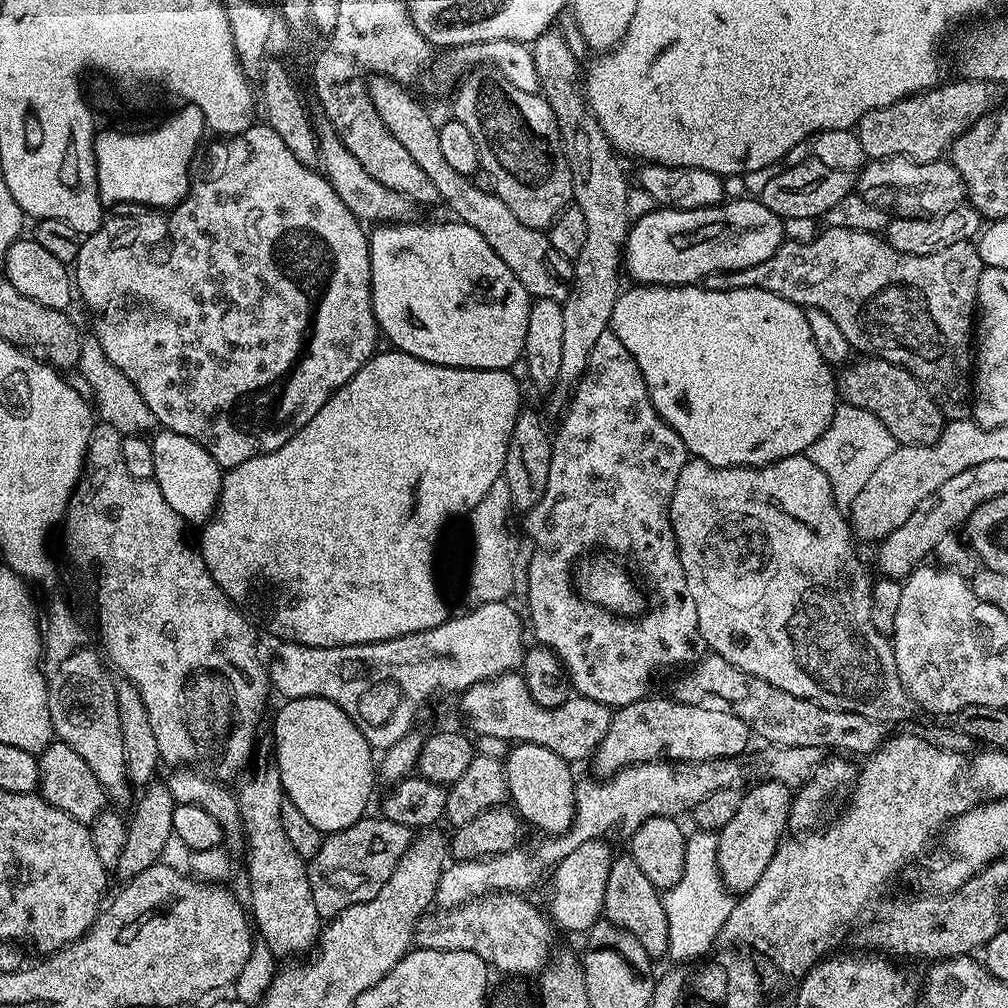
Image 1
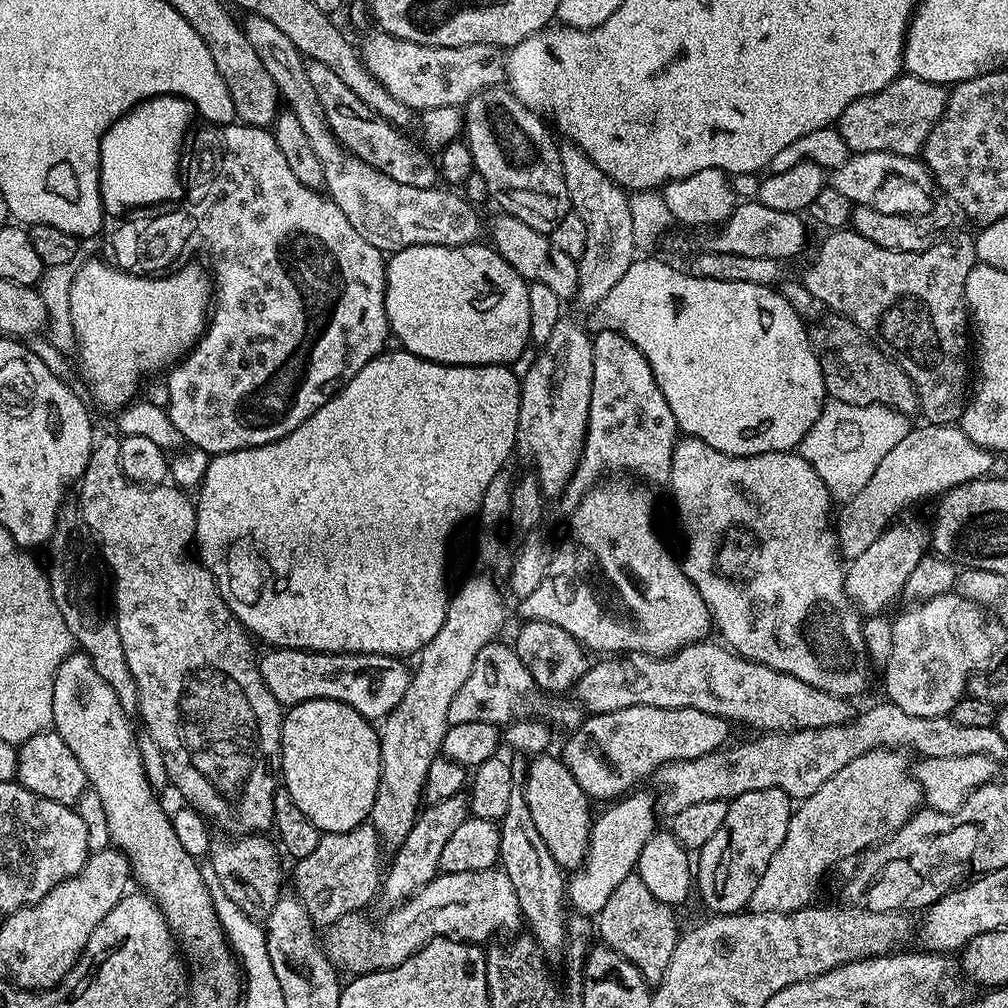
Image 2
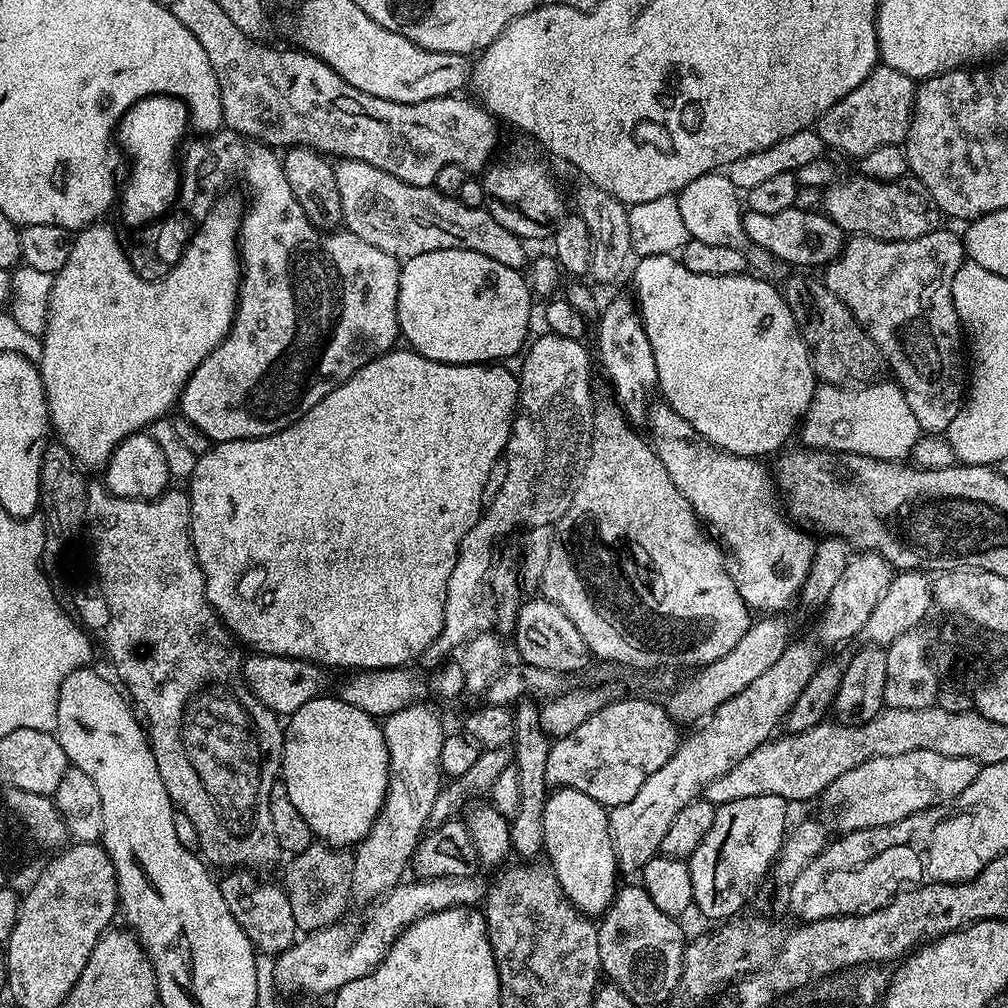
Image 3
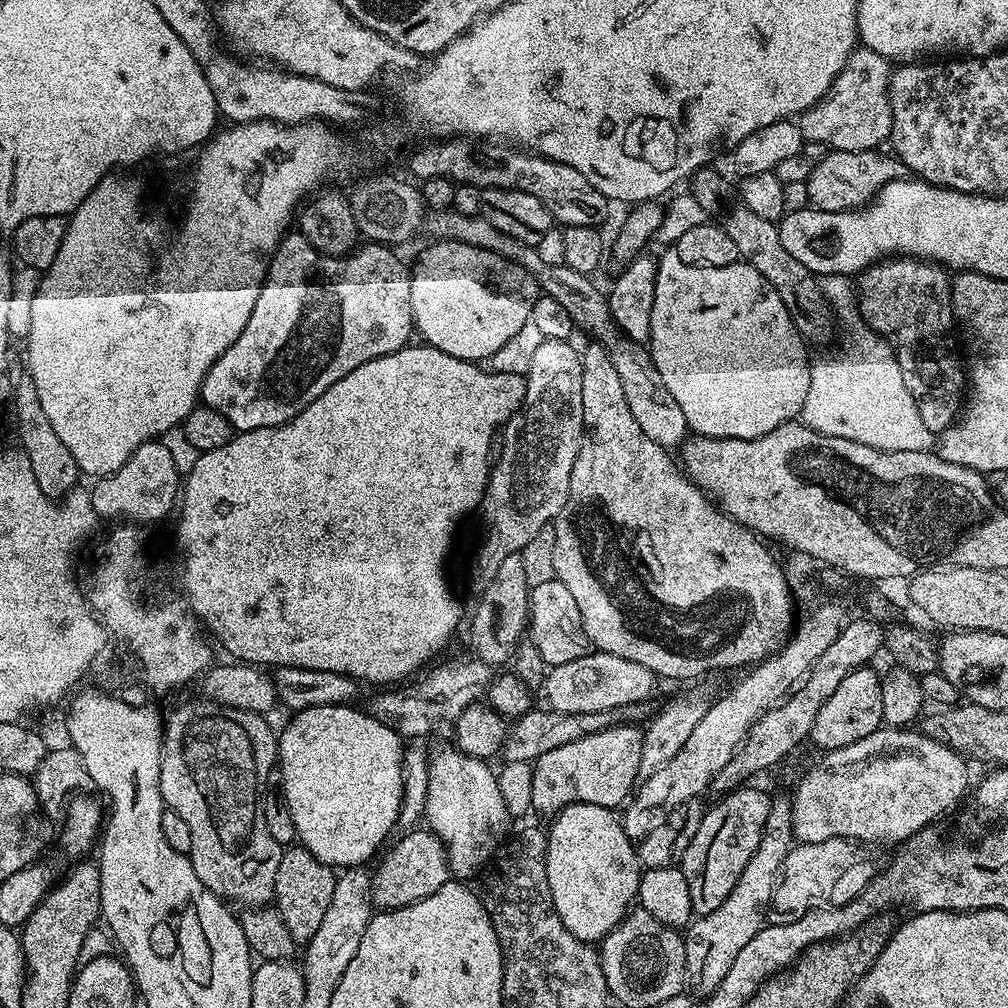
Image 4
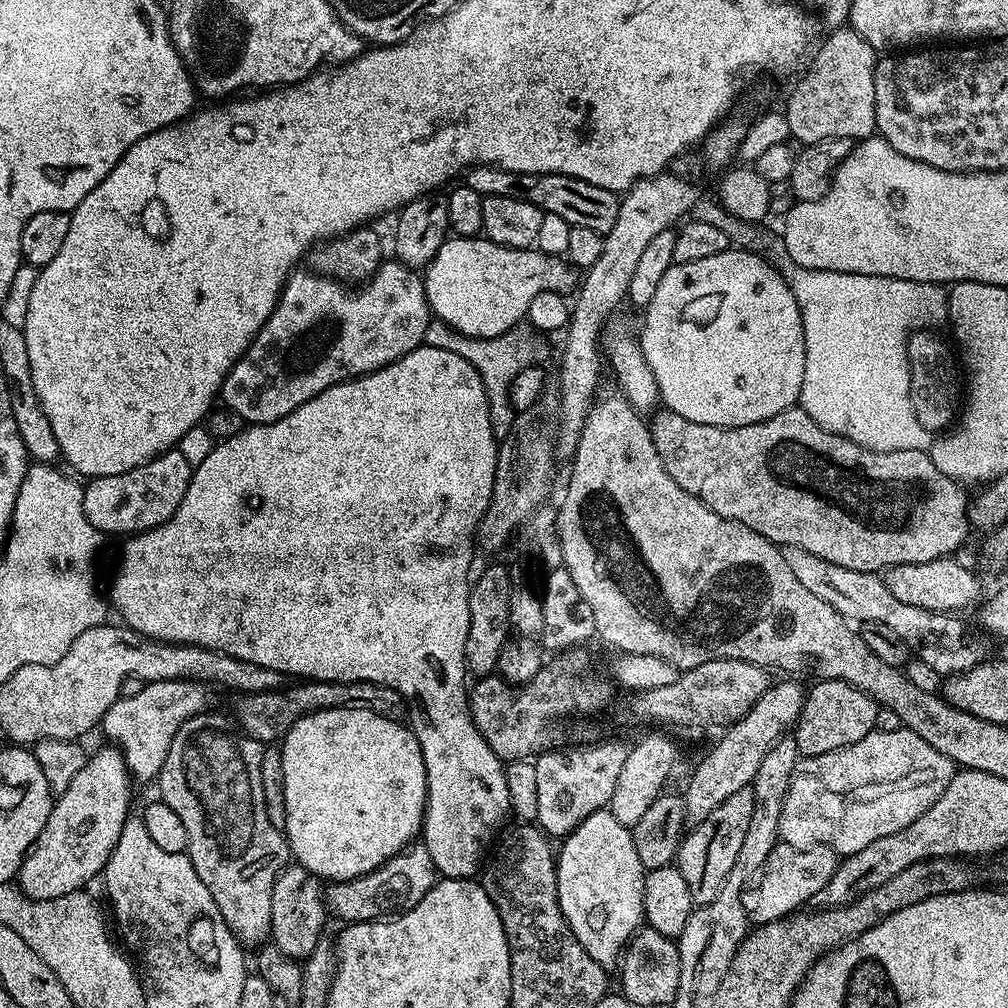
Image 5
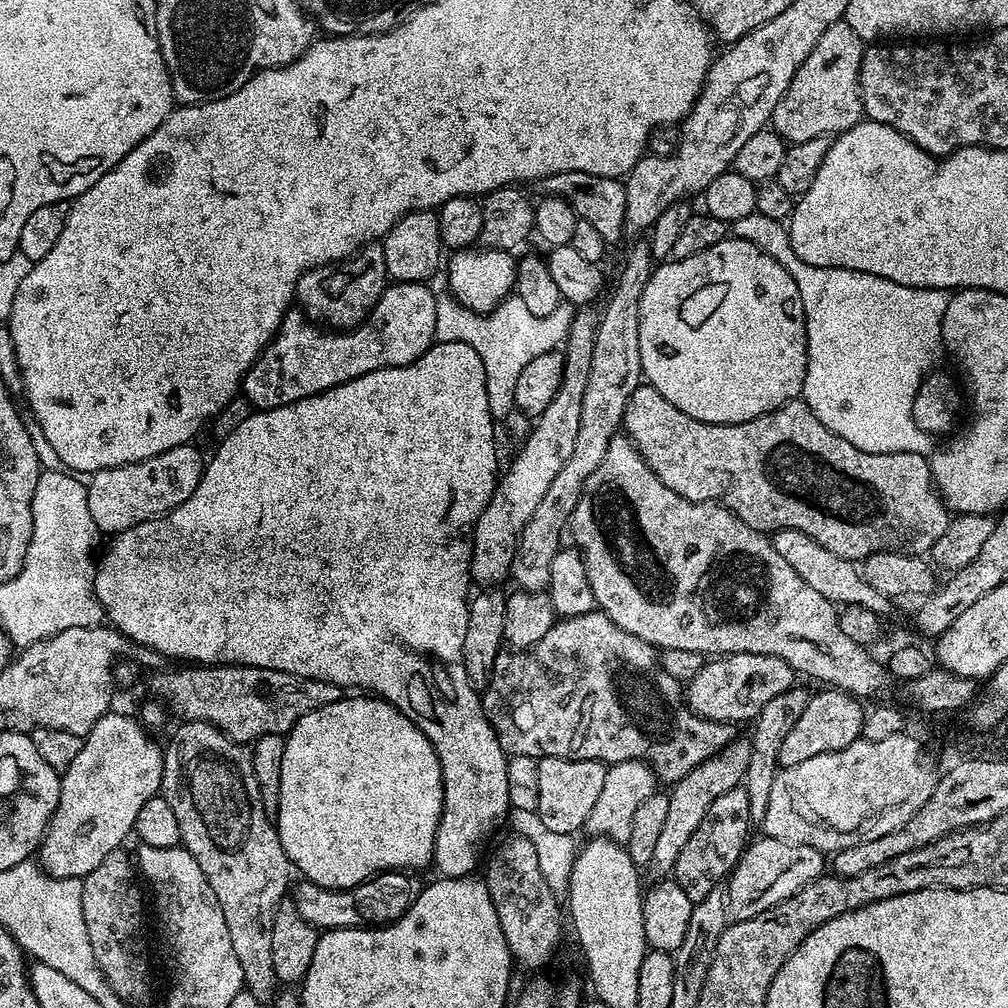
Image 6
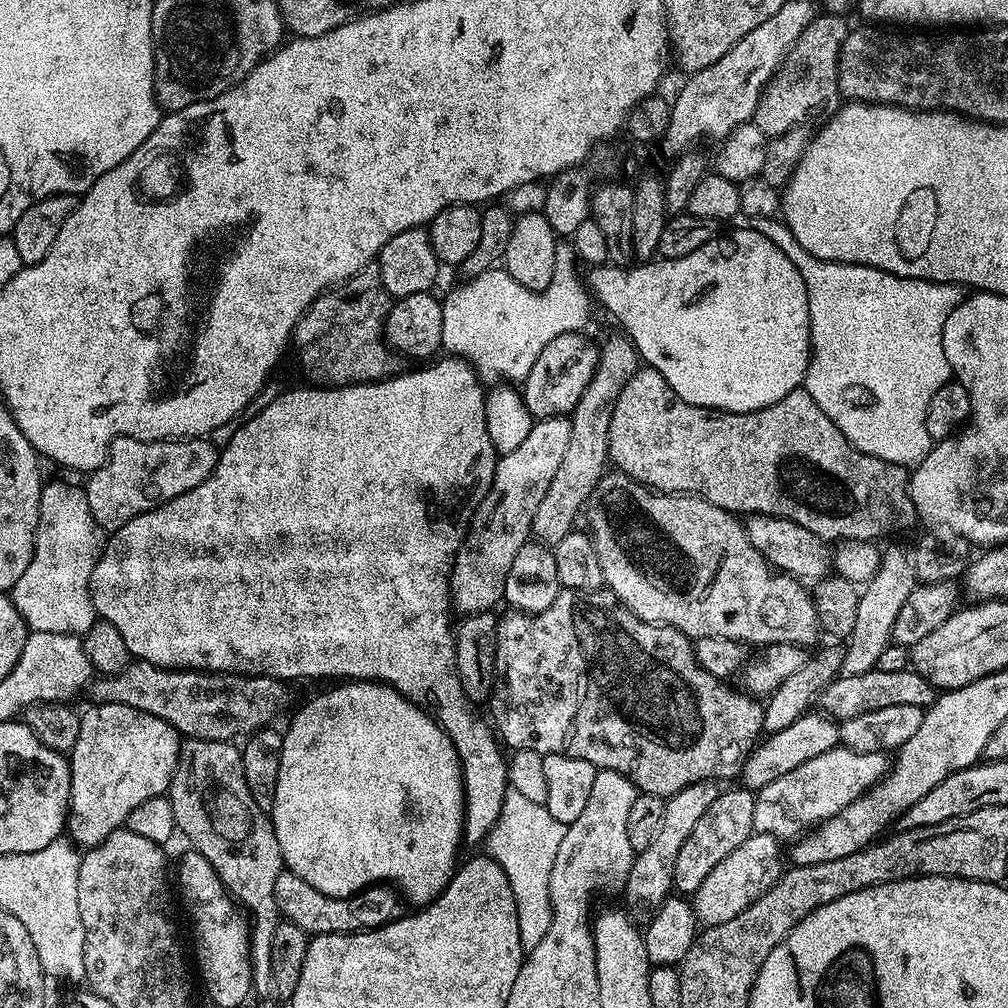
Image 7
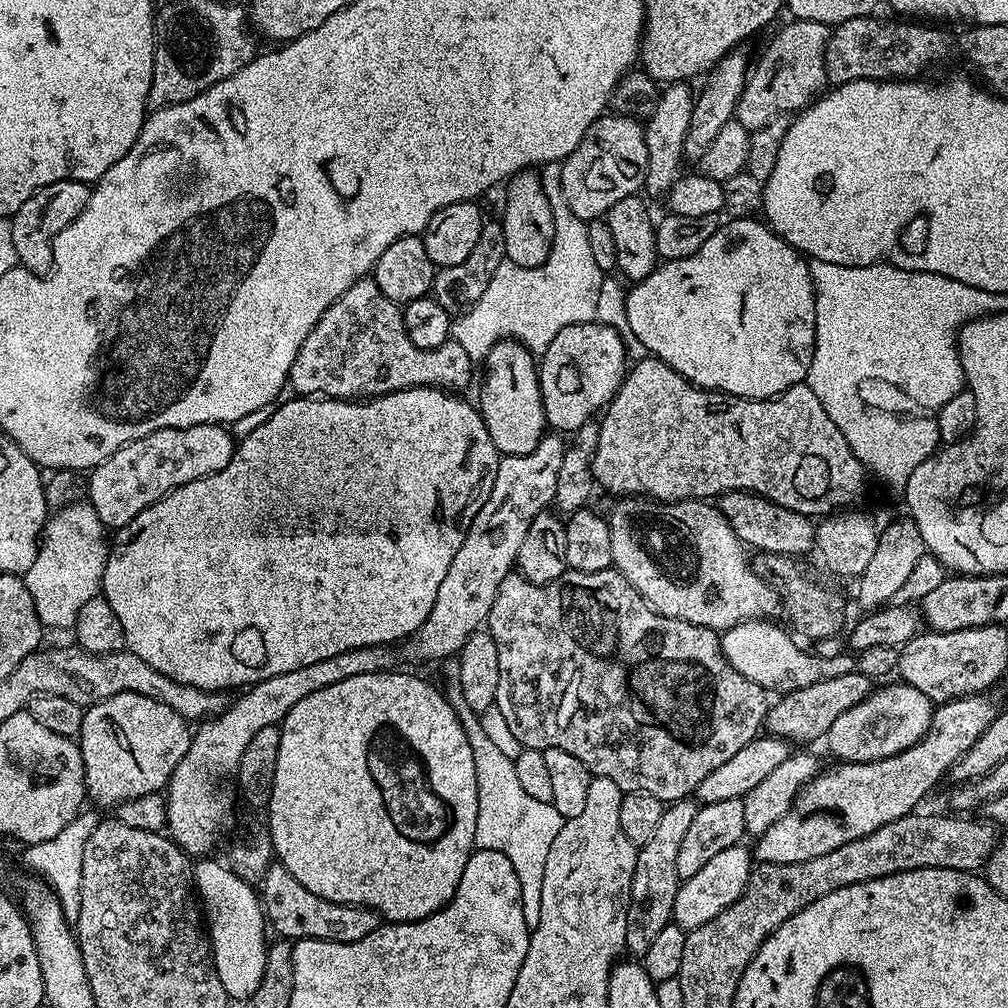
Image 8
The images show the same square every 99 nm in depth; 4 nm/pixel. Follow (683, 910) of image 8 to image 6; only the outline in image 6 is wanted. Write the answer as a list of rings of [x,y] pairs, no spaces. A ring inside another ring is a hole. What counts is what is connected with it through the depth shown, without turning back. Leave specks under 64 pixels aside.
[[[761,835],[759,839],[753,839],[745,847],[739,862],[726,880],[727,915],[733,921],[754,918],[778,906],[778,902],[798,894],[798,890],[826,872],[825,853],[819,852],[814,846],[782,842],[765,835]]]

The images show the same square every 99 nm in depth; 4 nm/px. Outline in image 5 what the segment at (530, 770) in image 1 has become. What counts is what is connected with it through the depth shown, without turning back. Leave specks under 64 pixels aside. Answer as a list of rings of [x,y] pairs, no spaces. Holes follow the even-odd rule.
[[[601,810],[590,814],[569,836],[563,837],[561,848],[556,856],[556,889],[558,902],[574,938],[605,970],[617,967],[624,947],[633,934],[640,931],[644,918],[644,877],[646,870],[642,866],[642,858],[638,858],[638,850],[634,850],[632,829],[622,826],[618,818],[614,818],[611,810]]]

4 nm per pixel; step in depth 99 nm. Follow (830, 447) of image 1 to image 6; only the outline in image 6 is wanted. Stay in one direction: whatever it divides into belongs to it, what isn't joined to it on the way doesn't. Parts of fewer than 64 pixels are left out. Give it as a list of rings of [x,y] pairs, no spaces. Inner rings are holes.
[[[798,258],[794,266],[785,266],[790,278],[794,278],[794,286],[798,286],[798,294],[802,294],[804,303],[804,325],[808,335],[808,365],[806,366],[806,378],[804,379],[804,391],[802,399],[810,406],[814,418],[826,426],[826,430],[834,430],[838,438],[846,438],[850,446],[858,446],[858,450],[866,450],[870,454],[922,454],[928,456],[933,451],[934,440],[928,433],[923,432],[914,422],[914,398],[918,394],[920,384],[924,377],[933,371],[936,360],[936,351],[941,351],[942,341],[940,327],[942,318],[946,314],[946,306],[950,306],[952,292],[946,288],[915,288],[914,286],[902,286],[898,282],[890,282],[890,278],[878,278],[869,272],[858,270],[846,270],[845,268],[823,268],[822,266],[810,266]]]

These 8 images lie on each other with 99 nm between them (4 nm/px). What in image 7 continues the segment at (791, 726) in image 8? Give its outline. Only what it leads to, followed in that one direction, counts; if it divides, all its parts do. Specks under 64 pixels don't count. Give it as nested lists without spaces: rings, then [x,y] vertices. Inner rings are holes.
[[[911,667],[902,670],[883,672],[881,668],[873,668],[871,672],[855,674],[854,677],[838,675],[822,695],[822,704],[827,715],[838,722],[858,718],[858,714],[870,714],[870,710],[883,710],[886,706],[918,706],[927,709],[935,704],[938,689],[922,674]]]

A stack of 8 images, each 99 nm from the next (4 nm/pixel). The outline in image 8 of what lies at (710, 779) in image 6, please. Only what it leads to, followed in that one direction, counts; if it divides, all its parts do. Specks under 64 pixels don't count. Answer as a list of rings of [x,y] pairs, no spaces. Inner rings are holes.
[[[685,798],[671,801],[665,807],[662,819],[658,821],[658,830],[654,830],[654,838],[650,842],[639,845],[632,879],[632,897],[626,914],[626,938],[624,947],[632,958],[643,958],[646,950],[650,950],[650,942],[666,925],[673,923],[672,911],[674,898],[680,889],[681,878],[676,869],[678,850],[682,846],[682,837],[690,822],[694,822],[698,804],[695,799]]]

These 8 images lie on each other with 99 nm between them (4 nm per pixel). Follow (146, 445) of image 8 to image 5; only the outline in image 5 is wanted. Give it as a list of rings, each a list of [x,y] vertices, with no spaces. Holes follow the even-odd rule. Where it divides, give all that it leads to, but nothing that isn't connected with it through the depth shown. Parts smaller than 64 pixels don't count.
[[[169,450],[142,466],[134,466],[134,470],[126,470],[126,474],[91,477],[83,485],[84,513],[90,526],[97,528],[101,534],[108,535],[109,532],[119,538],[156,528],[178,510],[186,494],[186,486],[190,486],[192,469],[180,451]]]

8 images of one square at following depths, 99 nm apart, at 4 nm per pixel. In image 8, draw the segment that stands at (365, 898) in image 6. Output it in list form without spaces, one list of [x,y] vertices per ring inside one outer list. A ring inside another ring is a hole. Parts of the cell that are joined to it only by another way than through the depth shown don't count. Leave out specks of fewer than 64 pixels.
[[[273,862],[266,870],[264,877],[258,881],[260,905],[264,908],[264,919],[276,931],[277,937],[285,940],[325,940],[326,942],[358,942],[358,938],[366,938],[375,928],[380,927],[380,913],[370,908],[354,904],[339,904],[326,898],[318,898],[318,894],[310,894],[290,870],[279,862]]]

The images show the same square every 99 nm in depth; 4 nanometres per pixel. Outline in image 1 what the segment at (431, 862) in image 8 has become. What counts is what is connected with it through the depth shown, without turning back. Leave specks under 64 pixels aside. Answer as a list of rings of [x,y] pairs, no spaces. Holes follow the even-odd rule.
[[[326,698],[284,700],[281,705],[272,724],[272,736],[276,739],[274,759],[276,769],[280,771],[280,786],[285,797],[292,800],[298,810],[302,810],[302,815],[313,826],[318,826],[321,834],[341,832],[354,826],[354,822],[363,820],[369,811],[372,783],[378,780],[374,771],[374,750],[366,742],[362,730],[358,730],[351,718]]]

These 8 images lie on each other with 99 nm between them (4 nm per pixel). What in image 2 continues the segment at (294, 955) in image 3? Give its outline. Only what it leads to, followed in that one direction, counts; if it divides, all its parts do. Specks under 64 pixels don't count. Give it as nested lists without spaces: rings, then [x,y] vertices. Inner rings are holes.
[[[503,870],[440,872],[411,898],[397,904],[375,924],[363,911],[351,912],[327,925],[322,943],[332,967],[341,973],[363,974],[393,968],[431,940],[463,940],[483,945],[495,932],[512,932],[522,924],[518,894]]]

